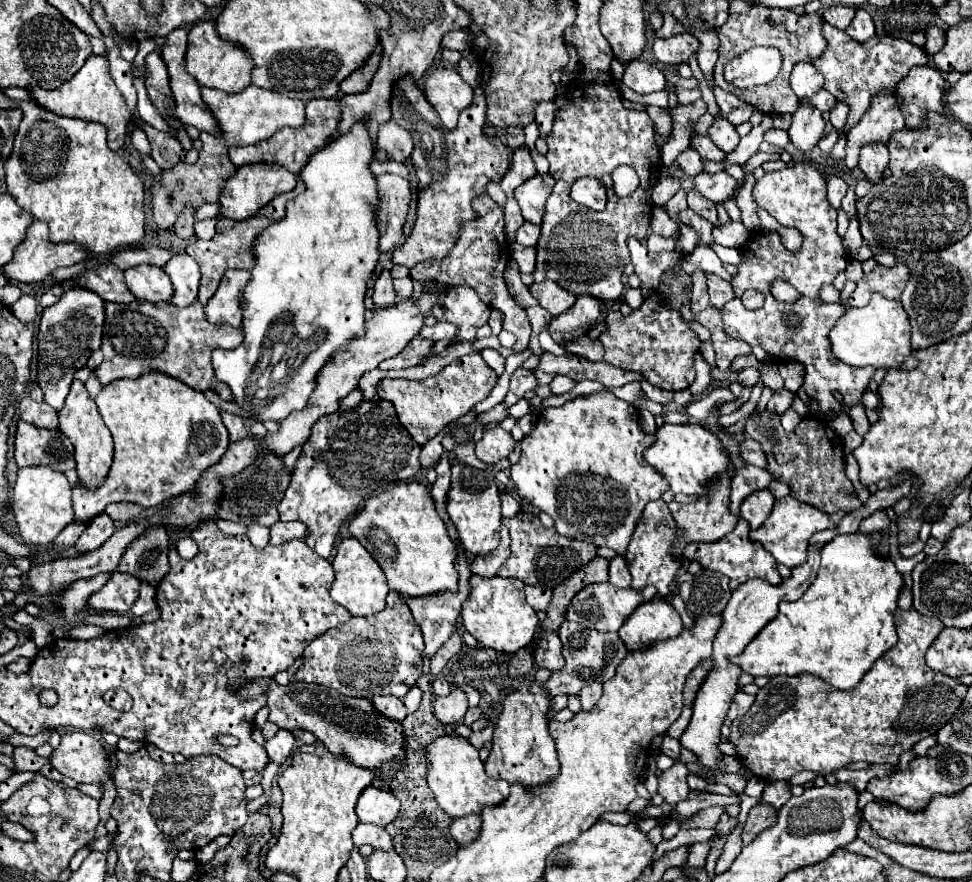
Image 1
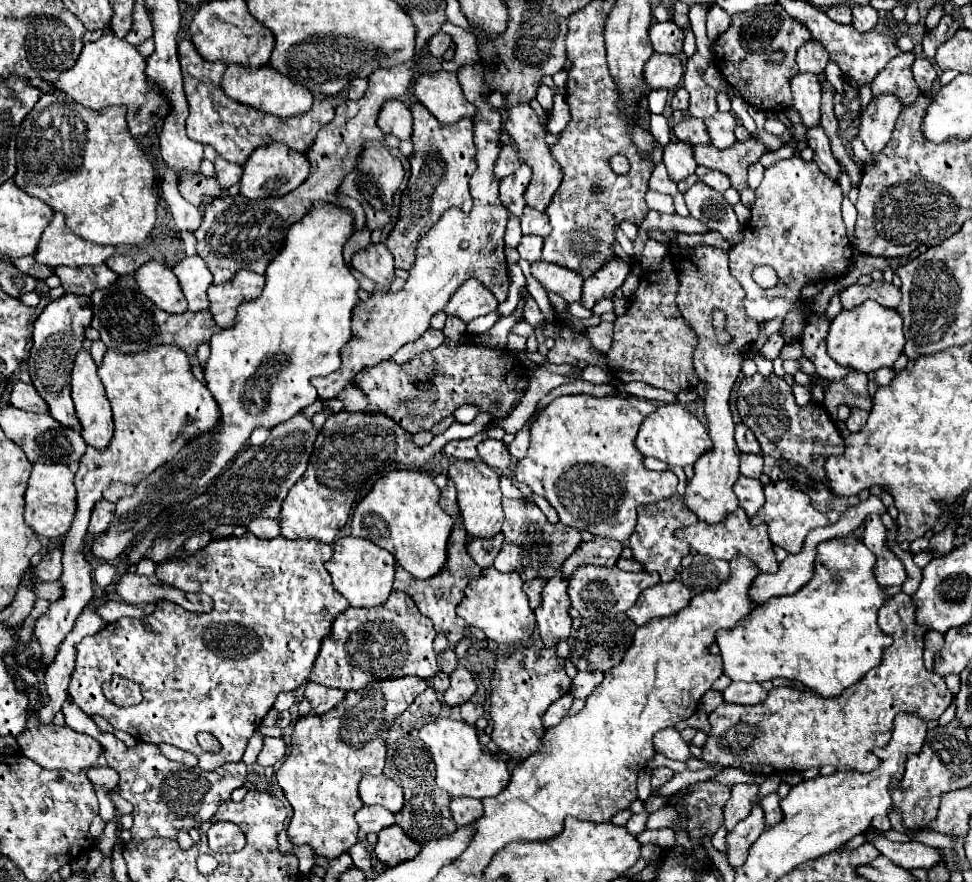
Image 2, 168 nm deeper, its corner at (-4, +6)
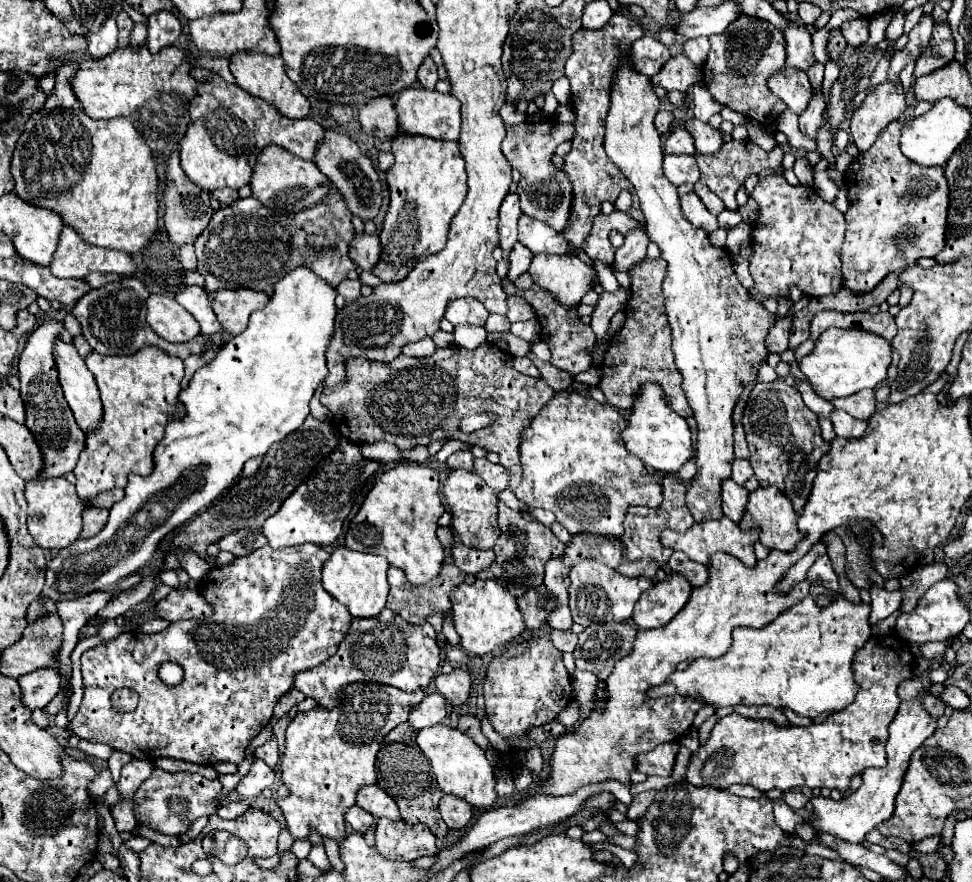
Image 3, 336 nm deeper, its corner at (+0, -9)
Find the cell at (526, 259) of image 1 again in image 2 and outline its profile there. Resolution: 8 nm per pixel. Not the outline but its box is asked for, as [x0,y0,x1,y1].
[516,235,542,263]

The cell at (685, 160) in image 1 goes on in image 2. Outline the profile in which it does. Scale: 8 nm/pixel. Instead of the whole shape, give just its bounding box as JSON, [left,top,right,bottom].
[692,139,766,207]

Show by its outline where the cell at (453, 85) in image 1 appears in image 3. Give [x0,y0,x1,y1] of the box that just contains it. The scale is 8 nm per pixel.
[396,88,460,140]

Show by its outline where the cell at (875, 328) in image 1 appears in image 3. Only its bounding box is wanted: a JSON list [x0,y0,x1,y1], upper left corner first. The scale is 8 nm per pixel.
[800,328,892,402]

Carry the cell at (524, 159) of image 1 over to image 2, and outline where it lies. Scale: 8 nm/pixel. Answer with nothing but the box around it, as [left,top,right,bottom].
[500,165,530,217]

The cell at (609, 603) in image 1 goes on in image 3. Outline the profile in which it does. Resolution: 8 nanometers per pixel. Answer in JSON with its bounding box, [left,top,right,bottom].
[570,560,652,626]

